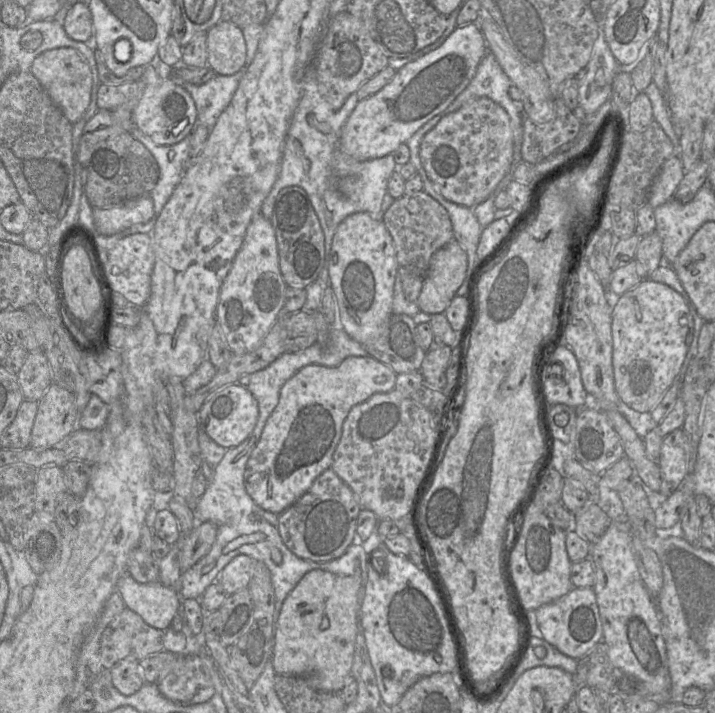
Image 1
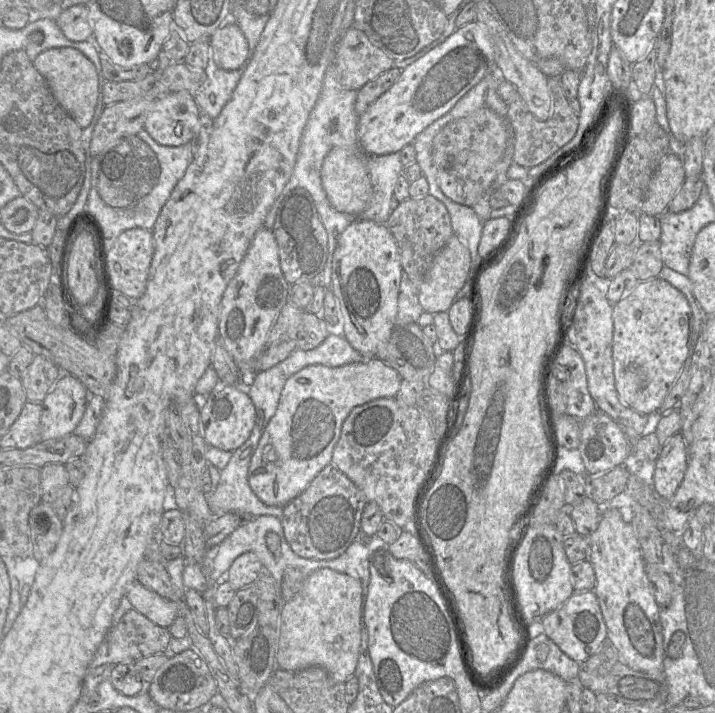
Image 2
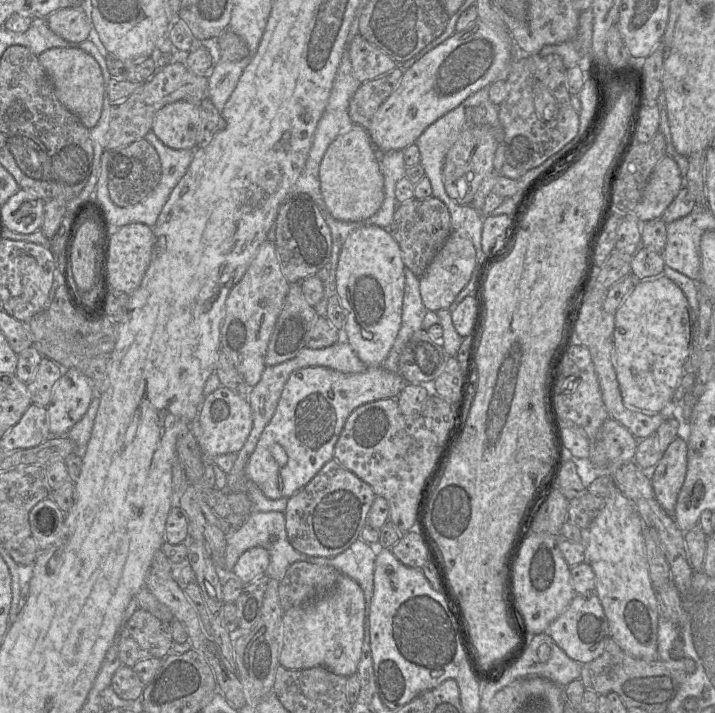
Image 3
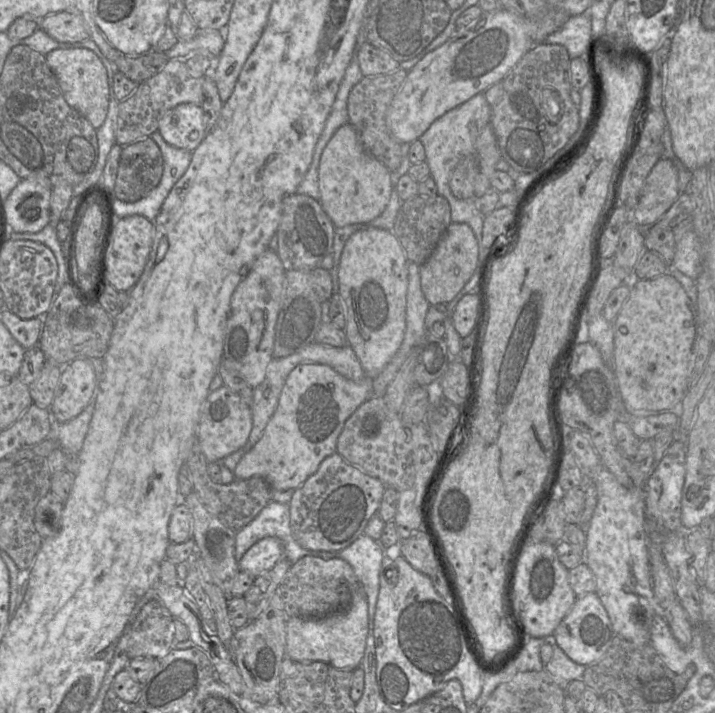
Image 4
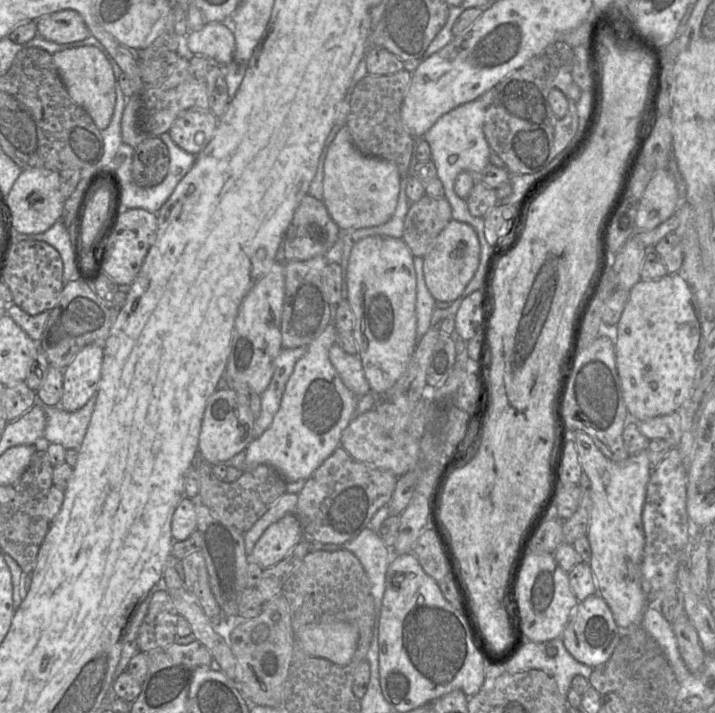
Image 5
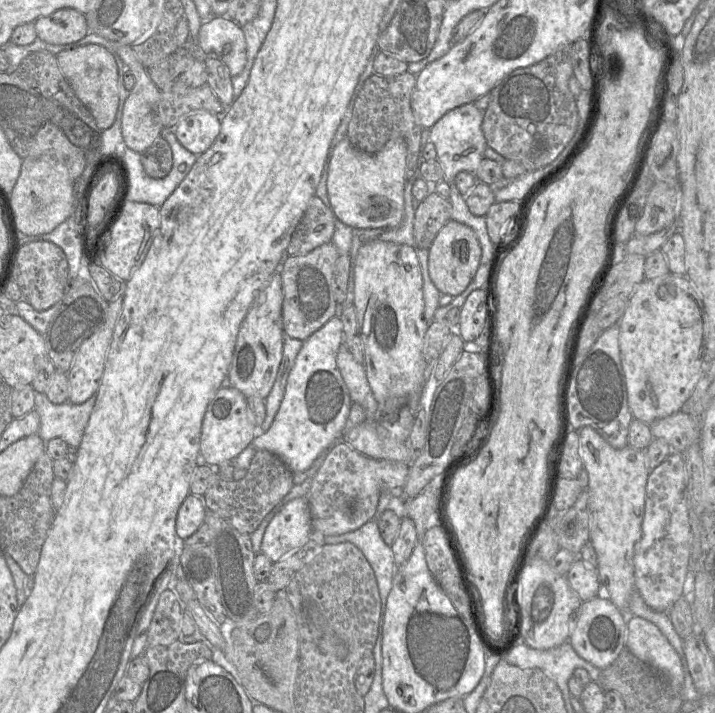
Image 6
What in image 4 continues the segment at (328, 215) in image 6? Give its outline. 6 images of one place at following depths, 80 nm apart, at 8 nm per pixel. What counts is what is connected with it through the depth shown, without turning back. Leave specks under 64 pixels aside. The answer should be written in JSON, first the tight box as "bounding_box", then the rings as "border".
{"bounding_box":[277,193,335,271],"border":[[[294,193],[286,196],[282,201],[281,220],[277,229],[277,254],[285,270],[311,271],[320,267],[320,263],[330,253],[333,253],[335,225],[324,211],[320,201],[306,194]]]}

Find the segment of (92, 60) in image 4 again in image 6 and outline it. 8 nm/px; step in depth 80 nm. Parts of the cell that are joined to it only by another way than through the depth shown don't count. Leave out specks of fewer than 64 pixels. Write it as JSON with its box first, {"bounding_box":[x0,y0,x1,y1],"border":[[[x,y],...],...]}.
{"bounding_box":[56,44,118,130],"border":[[[85,44],[71,49],[65,49],[56,55],[58,66],[78,99],[90,110],[100,130],[108,129],[115,120],[118,102],[118,70],[113,55],[99,44]]]}

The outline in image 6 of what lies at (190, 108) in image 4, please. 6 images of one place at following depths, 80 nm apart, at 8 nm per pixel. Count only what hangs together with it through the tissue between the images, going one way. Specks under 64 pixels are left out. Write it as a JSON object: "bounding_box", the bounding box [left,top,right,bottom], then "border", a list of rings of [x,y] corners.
{"bounding_box":[173,110,221,156],"border":[[[196,110],[183,116],[173,130],[181,145],[199,156],[217,139],[221,120],[208,110]]]}

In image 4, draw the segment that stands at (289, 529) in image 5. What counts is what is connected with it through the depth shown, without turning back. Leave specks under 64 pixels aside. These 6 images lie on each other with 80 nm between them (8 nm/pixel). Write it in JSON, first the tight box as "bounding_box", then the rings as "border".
{"bounding_box":[239,537,284,578],"border":[[[266,537],[255,543],[239,561],[240,571],[255,578],[271,570],[284,557],[282,542],[275,537]]]}

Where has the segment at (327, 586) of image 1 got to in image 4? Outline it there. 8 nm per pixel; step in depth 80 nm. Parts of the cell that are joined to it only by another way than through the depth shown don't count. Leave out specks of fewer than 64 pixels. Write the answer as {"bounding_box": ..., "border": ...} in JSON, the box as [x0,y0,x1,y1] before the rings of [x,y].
{"bounding_box":[286,584,368,671],"border":[[[359,584],[349,607],[322,617],[289,617],[286,623],[286,655],[293,661],[321,661],[337,669],[353,671],[360,667],[368,633],[368,603]]]}

